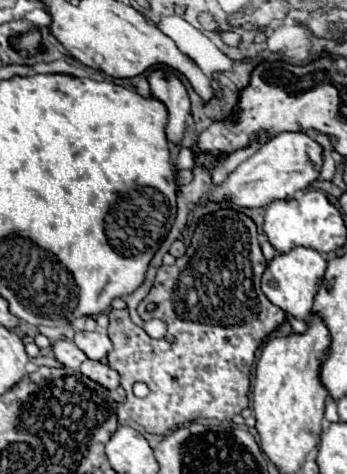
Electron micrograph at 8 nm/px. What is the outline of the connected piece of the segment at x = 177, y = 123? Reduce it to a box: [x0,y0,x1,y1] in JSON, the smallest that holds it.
[149,68,189,144]

